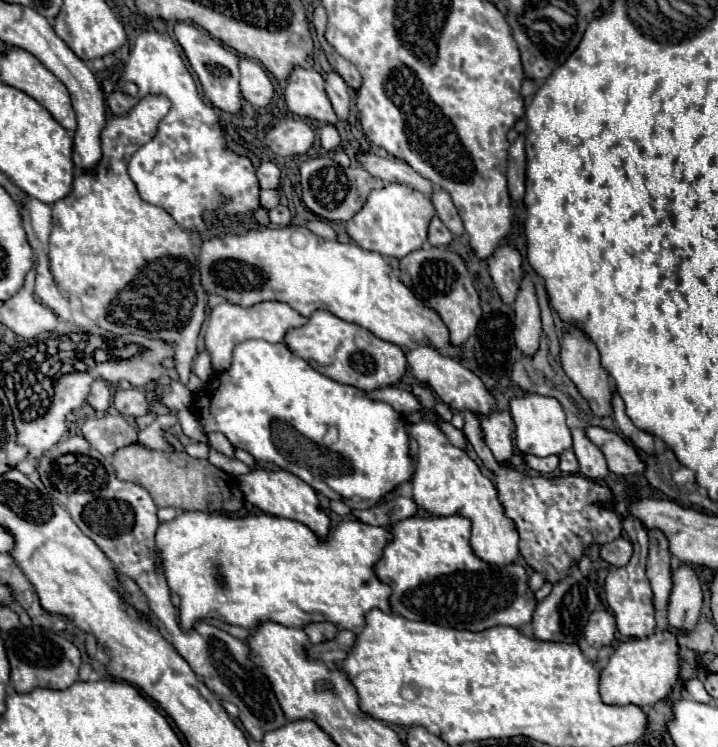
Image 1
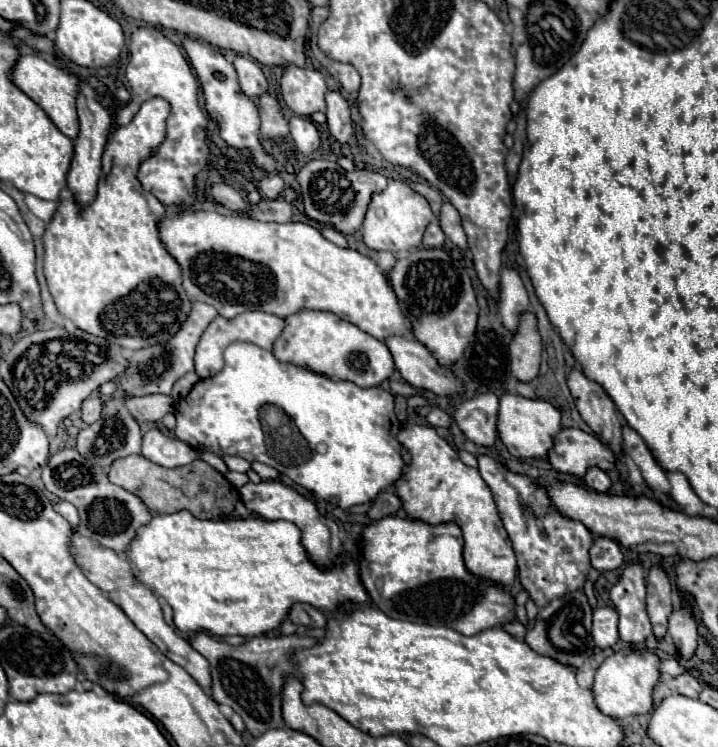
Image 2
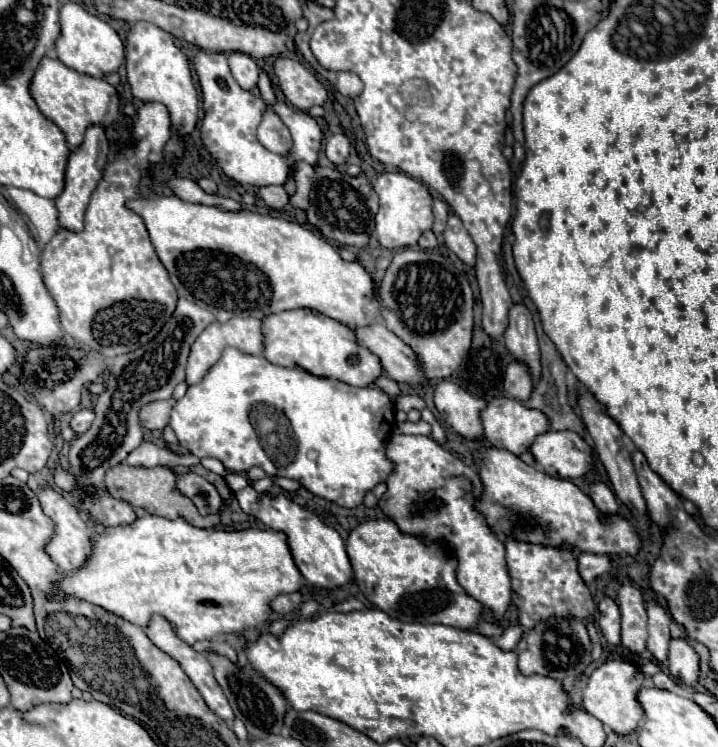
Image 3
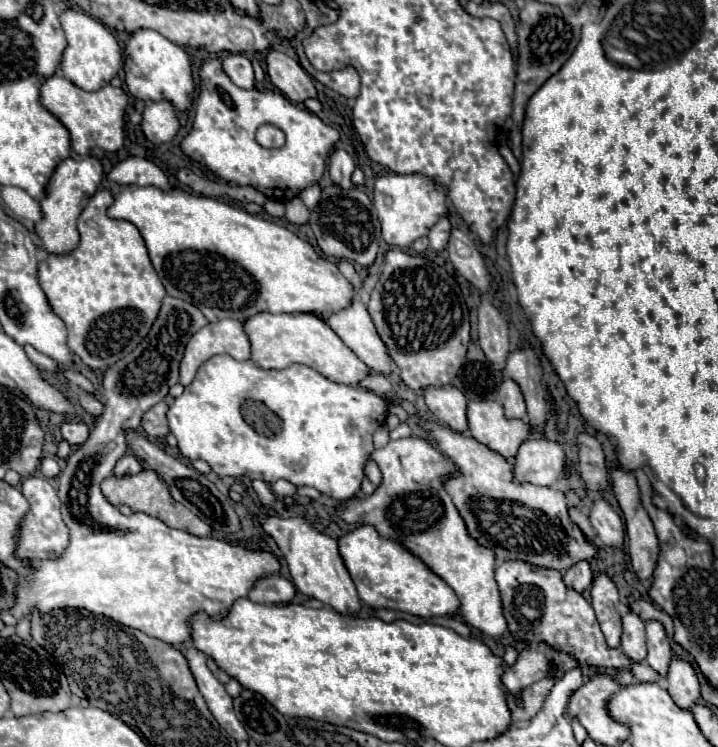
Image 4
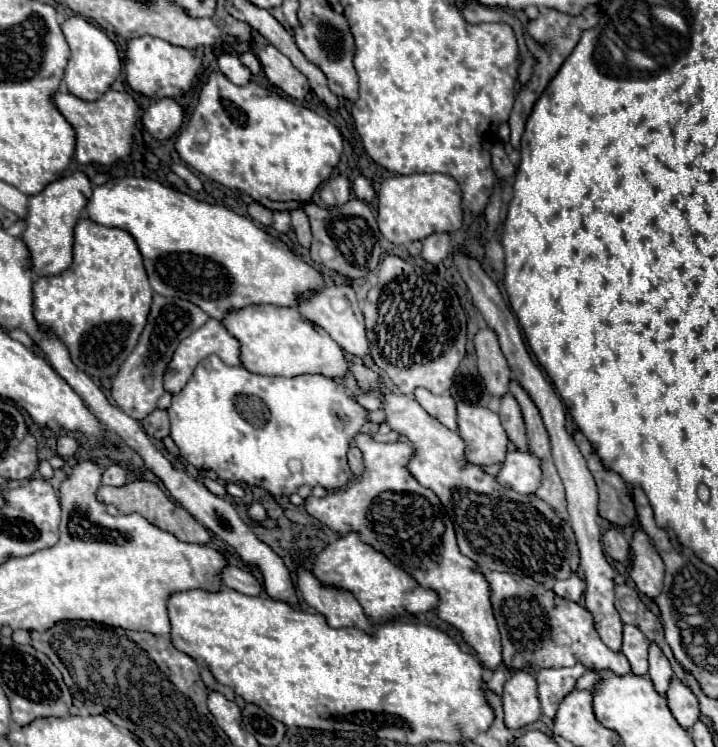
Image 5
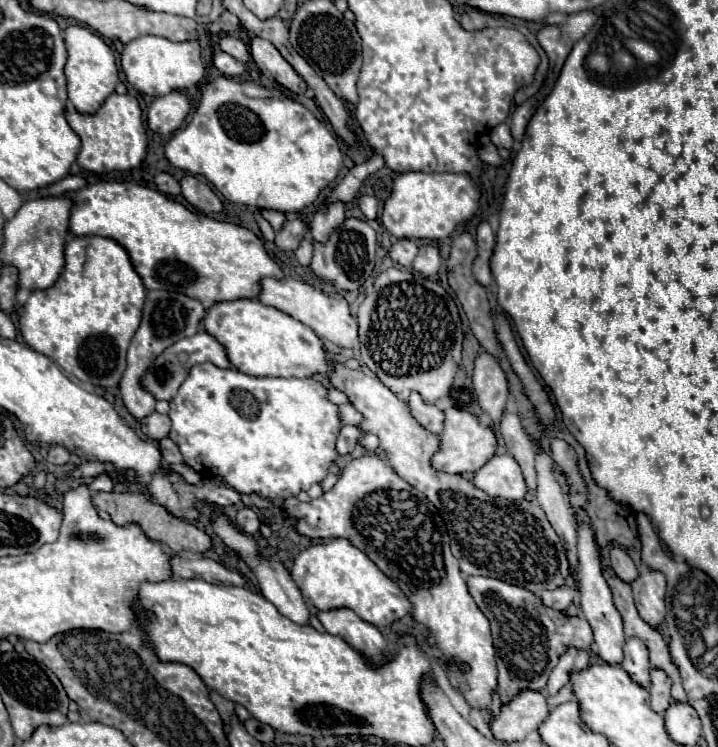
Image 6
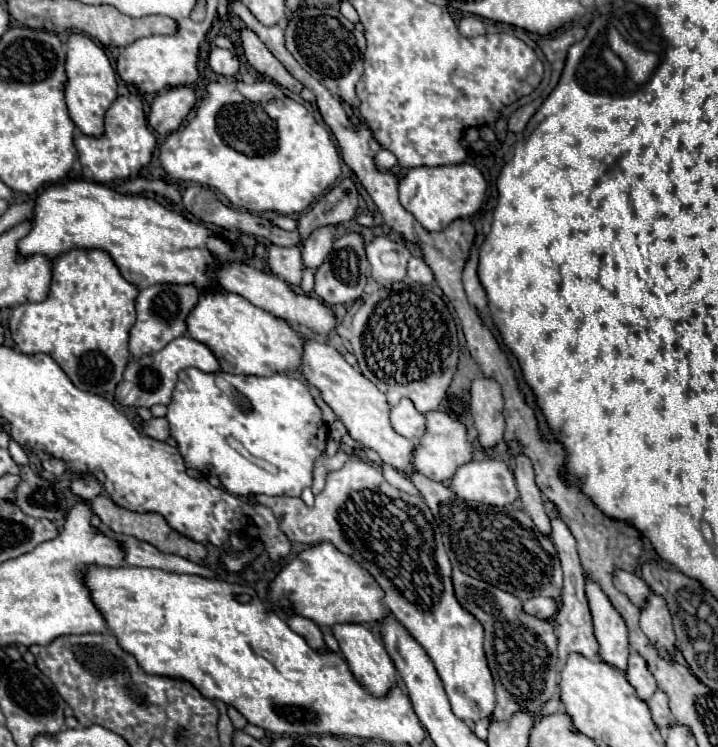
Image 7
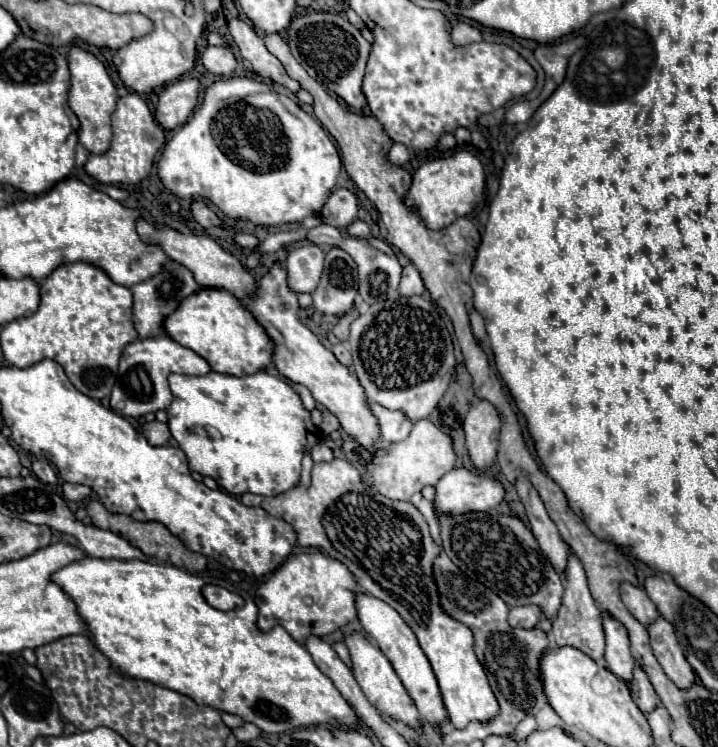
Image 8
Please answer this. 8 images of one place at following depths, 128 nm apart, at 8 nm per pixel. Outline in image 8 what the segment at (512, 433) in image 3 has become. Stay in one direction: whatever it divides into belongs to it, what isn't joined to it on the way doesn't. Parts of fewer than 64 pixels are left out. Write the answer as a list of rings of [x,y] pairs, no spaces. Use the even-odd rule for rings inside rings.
[[[426,418],[414,424],[406,440],[388,444],[386,450],[384,456],[374,456],[374,462],[366,464],[366,478],[370,478],[372,488],[392,500],[410,500],[410,496],[424,486],[436,486],[438,480],[456,466],[452,436]]]

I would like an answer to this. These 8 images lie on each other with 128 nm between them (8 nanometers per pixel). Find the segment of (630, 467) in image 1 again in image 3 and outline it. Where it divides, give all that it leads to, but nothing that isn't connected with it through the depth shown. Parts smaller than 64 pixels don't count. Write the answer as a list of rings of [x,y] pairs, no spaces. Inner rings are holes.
[[[552,430],[538,436],[530,452],[544,468],[544,472],[556,478],[580,478],[594,468],[592,446],[570,430]]]

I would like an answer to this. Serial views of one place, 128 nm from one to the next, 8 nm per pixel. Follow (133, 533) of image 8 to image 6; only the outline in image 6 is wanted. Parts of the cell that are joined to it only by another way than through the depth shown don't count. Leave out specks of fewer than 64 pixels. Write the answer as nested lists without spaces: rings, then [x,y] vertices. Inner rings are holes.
[[[94,492],[92,494],[92,502],[94,502],[94,506],[98,510],[110,512],[110,516],[112,516],[112,520],[116,524],[138,522],[144,528],[144,532],[146,532],[148,538],[166,544],[172,552],[182,552],[182,550],[188,550],[188,552],[206,552],[210,548],[210,536],[204,530],[196,528],[188,520],[182,520],[182,518],[170,514],[164,506],[154,504],[142,492]]]

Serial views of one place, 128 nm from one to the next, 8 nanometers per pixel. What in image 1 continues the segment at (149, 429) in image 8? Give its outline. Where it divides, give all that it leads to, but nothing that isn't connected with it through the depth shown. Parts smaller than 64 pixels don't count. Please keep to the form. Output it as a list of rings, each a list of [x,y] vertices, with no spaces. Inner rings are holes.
[[[128,388],[116,390],[114,394],[114,408],[124,416],[144,416],[148,412],[148,402],[144,398],[144,390]]]

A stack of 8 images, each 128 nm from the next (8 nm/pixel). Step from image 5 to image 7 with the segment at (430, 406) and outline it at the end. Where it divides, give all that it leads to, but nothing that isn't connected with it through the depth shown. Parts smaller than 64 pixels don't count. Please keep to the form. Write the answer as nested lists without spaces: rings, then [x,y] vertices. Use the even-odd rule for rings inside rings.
[[[404,398],[398,406],[392,408],[390,420],[392,420],[392,426],[396,428],[396,432],[400,432],[402,436],[408,436],[412,440],[418,440],[426,434],[426,416],[422,412],[418,412],[414,408],[412,400],[408,400],[408,398]]]

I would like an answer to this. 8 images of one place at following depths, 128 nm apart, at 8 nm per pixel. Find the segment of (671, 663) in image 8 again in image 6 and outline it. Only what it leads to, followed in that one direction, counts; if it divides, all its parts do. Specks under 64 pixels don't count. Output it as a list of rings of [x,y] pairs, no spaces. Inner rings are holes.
[[[646,568],[636,580],[632,580],[634,602],[644,620],[652,626],[664,624],[664,592],[666,576],[660,570]]]

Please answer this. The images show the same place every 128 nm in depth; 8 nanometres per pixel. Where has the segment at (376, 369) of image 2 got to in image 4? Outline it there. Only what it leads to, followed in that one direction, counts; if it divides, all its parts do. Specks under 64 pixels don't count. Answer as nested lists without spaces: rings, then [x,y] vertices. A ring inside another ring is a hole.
[[[260,312],[244,322],[252,342],[252,360],[264,370],[284,370],[292,364],[304,364],[332,382],[358,386],[372,370],[340,340],[340,336],[316,314],[270,314]]]

